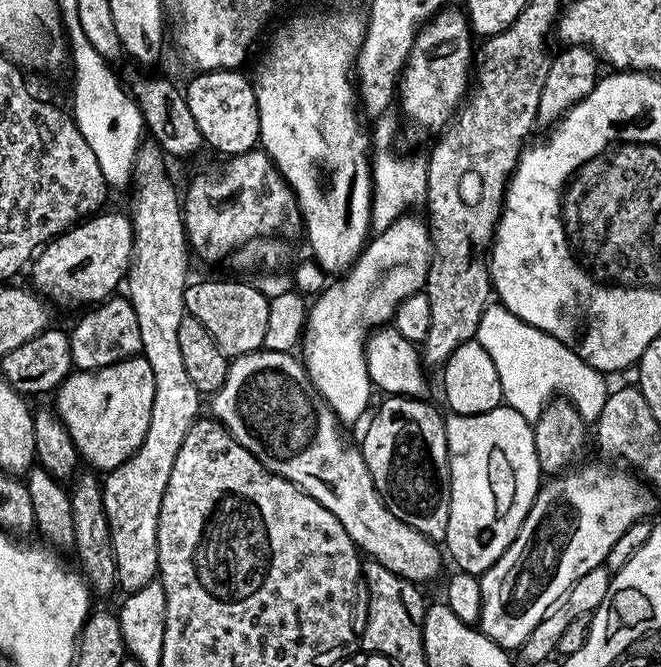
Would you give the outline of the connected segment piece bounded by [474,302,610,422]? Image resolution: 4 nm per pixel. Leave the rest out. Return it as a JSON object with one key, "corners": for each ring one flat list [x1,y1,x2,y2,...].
{"corners":[[499,302,489,303,487,310,478,322,478,330,474,337,490,354,498,369,498,382,502,382,504,404,518,410,522,418,534,422,542,414,544,407,551,400,563,398,578,410,578,414,586,422,594,422,602,414,602,406,606,406,606,398,610,391,605,373,591,368,578,354,574,354,558,338,548,332,538,330,522,318,518,318]]}

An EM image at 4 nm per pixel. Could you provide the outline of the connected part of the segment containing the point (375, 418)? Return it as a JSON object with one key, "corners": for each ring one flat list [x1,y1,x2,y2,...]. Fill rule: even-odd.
{"corners":[[388,396,385,404,371,413,372,421,368,424,368,429,364,432,364,441,359,441,358,447,360,453,364,456,366,466,370,470,370,478,374,478,374,486,380,492,380,497,384,500,384,505,390,510,390,514,394,514,394,518,398,518,402,522,406,522,406,526,414,526,414,530,418,530,425,536,427,540,433,542,443,542,446,538,446,526,450,518,450,482,448,480,448,443,446,442,446,426,444,425,446,416,443,411,439,412,432,404,427,404,427,399,413,398,410,396]]}

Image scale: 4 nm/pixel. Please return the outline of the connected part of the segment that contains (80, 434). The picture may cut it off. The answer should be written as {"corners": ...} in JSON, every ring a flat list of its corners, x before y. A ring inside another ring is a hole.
{"corners":[[142,354,121,360,103,369,104,384,88,384,84,376,87,375,83,371,76,370,61,382,54,392,54,411,80,451,81,461,107,474,113,468,122,466,122,462,126,462,140,449,146,438,146,430,150,430,150,414,146,410,154,406,150,362,146,362]]}

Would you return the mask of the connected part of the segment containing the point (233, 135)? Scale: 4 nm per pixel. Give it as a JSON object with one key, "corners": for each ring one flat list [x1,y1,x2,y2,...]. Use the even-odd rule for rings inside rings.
{"corners":[[220,68,217,72,200,72,183,89,186,102,190,106,190,115,194,118,198,130,202,134,205,145,216,152,224,152,225,157,237,156,243,152,251,152,260,143,260,115,256,90,251,79,243,76,243,71]]}

